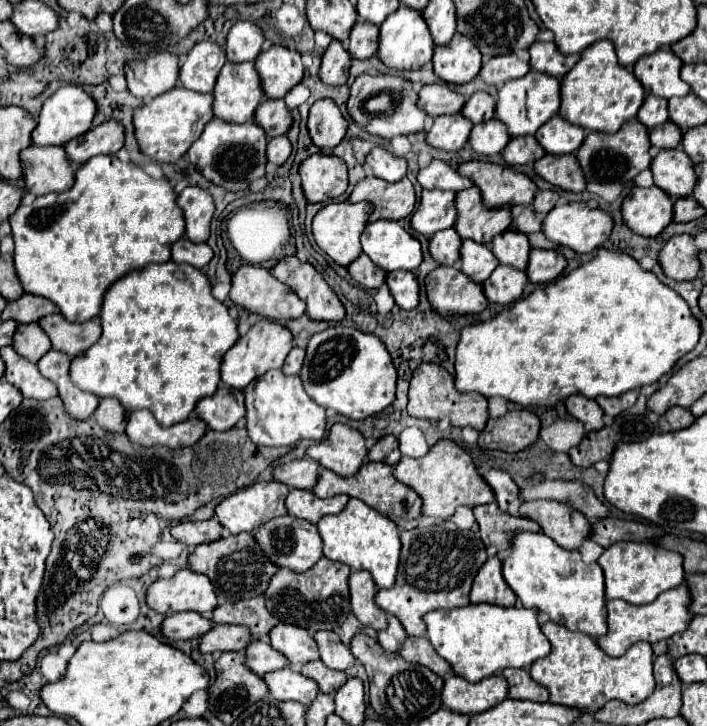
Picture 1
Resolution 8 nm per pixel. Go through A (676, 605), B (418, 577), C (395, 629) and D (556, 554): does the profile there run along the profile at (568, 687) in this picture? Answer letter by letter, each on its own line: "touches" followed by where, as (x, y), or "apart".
A: touches (623, 653)
B: apart
C: apart
D: touches (571, 629)

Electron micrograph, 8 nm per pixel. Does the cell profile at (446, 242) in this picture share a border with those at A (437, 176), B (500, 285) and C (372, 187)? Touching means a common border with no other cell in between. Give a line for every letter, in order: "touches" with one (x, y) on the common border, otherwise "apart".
A: apart
B: apart
C: apart

